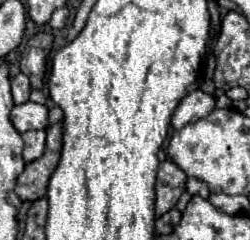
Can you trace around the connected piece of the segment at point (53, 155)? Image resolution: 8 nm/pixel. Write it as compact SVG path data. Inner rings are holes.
M61 123L47 129L47 147L43 157L25 165L25 171L17 179L17 195L23 201L37 201L47 195L47 185L61 157Z

